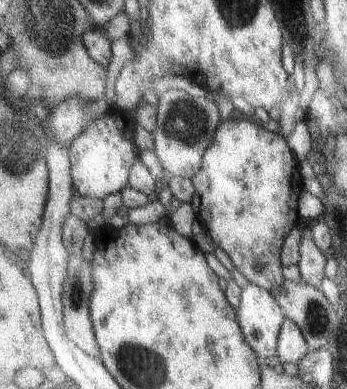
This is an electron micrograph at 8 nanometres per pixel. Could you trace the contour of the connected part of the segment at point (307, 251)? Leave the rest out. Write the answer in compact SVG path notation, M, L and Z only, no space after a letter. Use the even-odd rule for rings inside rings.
M305 222L307 229L303 232L303 241L301 241L301 260L299 261L299 270L304 279L312 287L319 289L323 279L325 279L325 265L327 265L327 254L323 253L313 237L311 237L310 223Z

